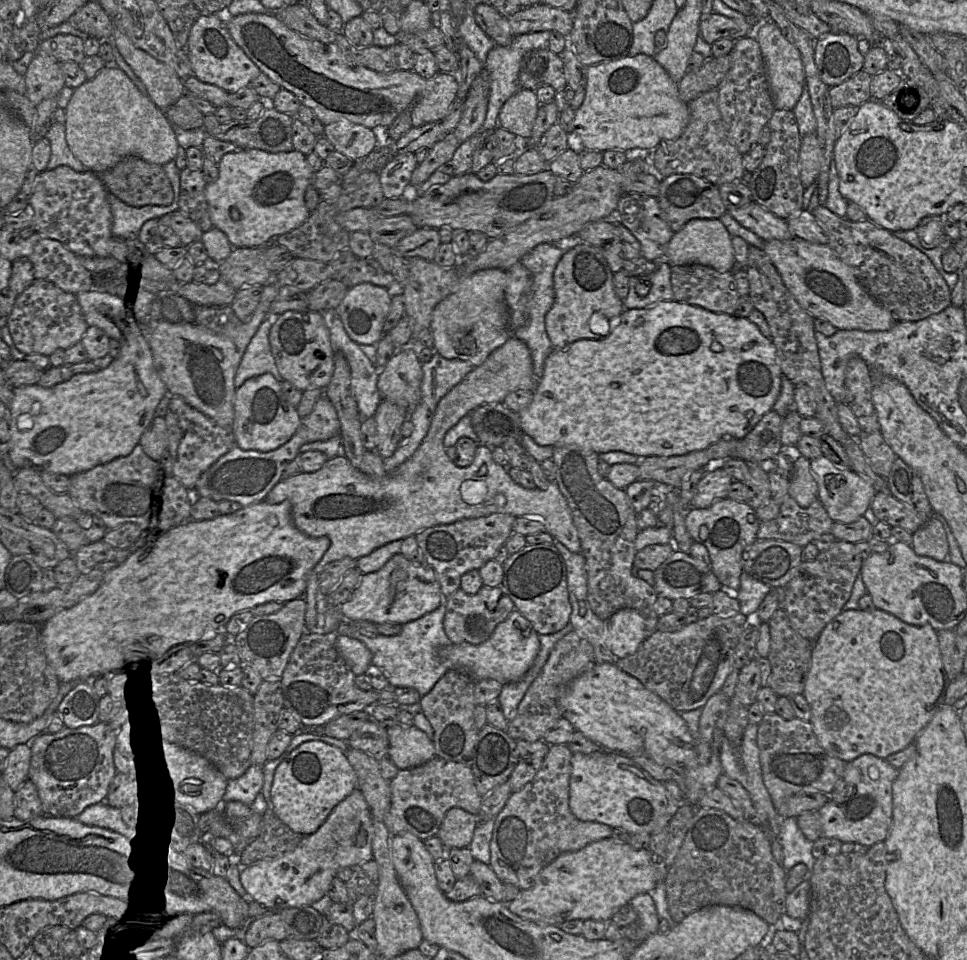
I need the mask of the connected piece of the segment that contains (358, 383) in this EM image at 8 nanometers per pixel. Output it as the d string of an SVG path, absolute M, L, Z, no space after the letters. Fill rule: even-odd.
M335 311L320 312L324 316L333 352L344 354L350 368L351 392L362 419L371 418L381 402L377 389L378 371L375 368L376 346L357 345L346 334Z

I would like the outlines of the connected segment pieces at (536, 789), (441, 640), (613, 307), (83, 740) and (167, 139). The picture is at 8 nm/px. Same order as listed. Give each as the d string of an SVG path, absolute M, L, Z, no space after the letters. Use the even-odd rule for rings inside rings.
M566 744L549 745L549 751L535 777L521 790L512 793L503 809L495 817L490 842L490 867L503 884L512 884L520 890L531 888L541 870L564 852L577 851L589 843L609 838L613 828L593 821L578 820L569 808L569 781L572 752Z
M443 602L434 611L402 625L400 633L393 636L364 636L356 631L349 624L349 621L344 618L342 618L336 633L363 643L372 653L371 664L380 669L391 688L413 688L421 696L424 696L433 689L440 678L449 670L439 657L439 651L451 644L443 628L445 611L446 607Z
M577 242L568 249L556 265L553 274L555 299L545 315L545 330L554 349L581 340L601 340L607 335L593 333L589 319L595 313L615 321L625 310L623 301L616 295L613 286L613 272L602 252L595 246Z
M98 722L93 726L64 729L55 734L43 733L31 742L28 779L35 785L45 816L75 818L89 806L105 802L110 784L117 775L114 764L116 733L111 726Z
M115 63L107 64L94 78L75 88L64 111L65 138L70 151L87 170L94 173L102 173L128 156L163 166L175 159L180 147L165 110L159 109L147 94L140 93Z

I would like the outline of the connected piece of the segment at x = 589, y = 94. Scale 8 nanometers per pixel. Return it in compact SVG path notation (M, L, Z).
M645 54L630 55L613 61L605 61L587 67L587 79L585 85L585 97L581 106L575 111L575 117L572 121L572 132L568 133L568 145L570 148L580 153L583 149L590 151L628 151L636 148L653 150L663 140L677 139L686 128L689 122L688 104L683 102L679 96L678 83L673 81L666 70L651 56Z

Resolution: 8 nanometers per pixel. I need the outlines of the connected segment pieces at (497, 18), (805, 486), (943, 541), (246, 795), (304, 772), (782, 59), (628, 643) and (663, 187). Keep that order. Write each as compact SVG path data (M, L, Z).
M478 4L474 9L474 18L495 45L506 47L512 43L514 36L508 19L501 15L492 4Z
M804 456L794 463L788 494L802 508L809 507L818 499L818 484L810 468L810 460Z
M936 516L913 533L912 549L918 556L931 557L944 562L949 553L949 543L943 524Z
M251 765L239 778L228 781L223 803L240 801L251 806L263 786L263 766Z
M305 742L293 750L275 770L270 794L272 812L293 832L308 836L315 833L331 811L356 788L356 773L342 750L323 742Z
M773 21L762 22L753 34L747 36L754 36L759 42L775 109L793 110L805 87L805 70L798 48L783 36Z
M621 609L607 621L607 647L620 659L634 654L645 639L645 621L634 609Z
M674 174L663 178L659 184L657 200L666 214L666 221L675 233L693 219L720 219L728 210L718 187L693 174Z

